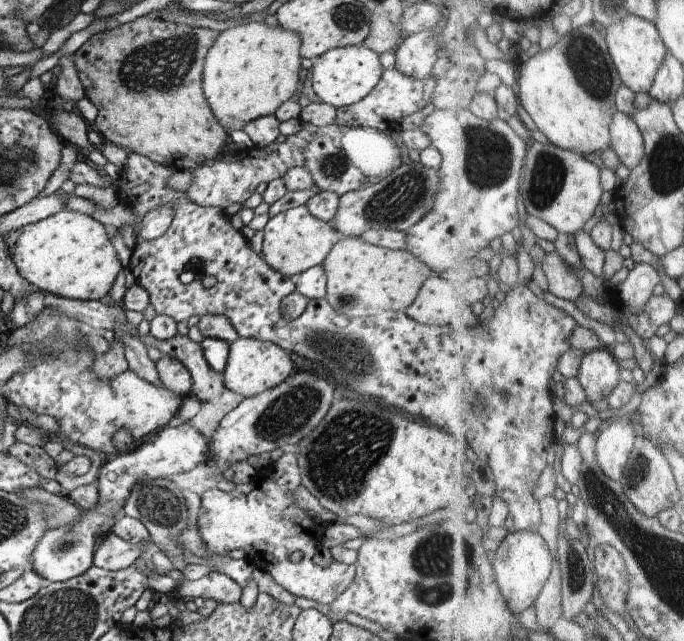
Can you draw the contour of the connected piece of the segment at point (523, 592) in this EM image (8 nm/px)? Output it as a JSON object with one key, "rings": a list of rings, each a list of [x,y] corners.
{"rings":[[[538,530],[510,532],[495,553],[494,563],[504,596],[508,598],[512,610],[519,615],[538,602],[540,594],[544,592],[544,587],[548,586],[548,582],[551,581],[552,574],[556,570],[551,543]]]}

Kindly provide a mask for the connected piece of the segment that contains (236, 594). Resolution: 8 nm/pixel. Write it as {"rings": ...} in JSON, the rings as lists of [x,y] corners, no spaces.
{"rings":[[[210,572],[208,576],[195,581],[185,579],[178,582],[175,589],[176,598],[181,600],[202,598],[212,598],[218,603],[234,603],[239,602],[242,595],[242,589],[236,584],[236,580],[232,580],[228,574]]]}

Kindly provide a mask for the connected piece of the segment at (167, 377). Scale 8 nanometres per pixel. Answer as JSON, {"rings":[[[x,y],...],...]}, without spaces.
{"rings":[[[162,354],[156,362],[160,382],[168,390],[179,394],[181,397],[192,395],[192,377],[188,369],[176,358]]]}

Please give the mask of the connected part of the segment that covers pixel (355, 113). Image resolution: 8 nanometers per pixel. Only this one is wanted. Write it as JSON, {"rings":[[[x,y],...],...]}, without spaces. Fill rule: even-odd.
{"rings":[[[388,68],[383,72],[382,78],[368,96],[350,106],[336,109],[336,125],[340,126],[370,126],[372,128],[389,132],[398,128],[404,116],[410,116],[417,110],[427,111],[434,106],[434,92],[436,91],[438,74],[416,80],[410,76],[400,74],[395,68]]]}

